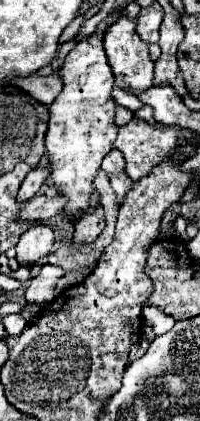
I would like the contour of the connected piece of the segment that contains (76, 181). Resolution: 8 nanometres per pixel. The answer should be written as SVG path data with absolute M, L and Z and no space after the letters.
M111 16L105 22L99 24L97 32L81 42L75 44L75 48L67 54L65 64L61 68L61 78L63 78L63 90L61 94L55 98L55 102L49 106L49 128L47 128L47 136L45 136L45 148L49 154L49 164L51 164L51 180L57 188L59 194L67 196L67 204L65 204L65 212L67 218L71 222L77 222L85 210L89 208L89 198L93 194L93 180L99 174L101 162L103 158L111 152L113 142L117 140L117 124L115 124L115 100L111 96L113 90L113 72L111 66L105 58L105 50L103 50L103 32L109 24L113 24L119 16Z

